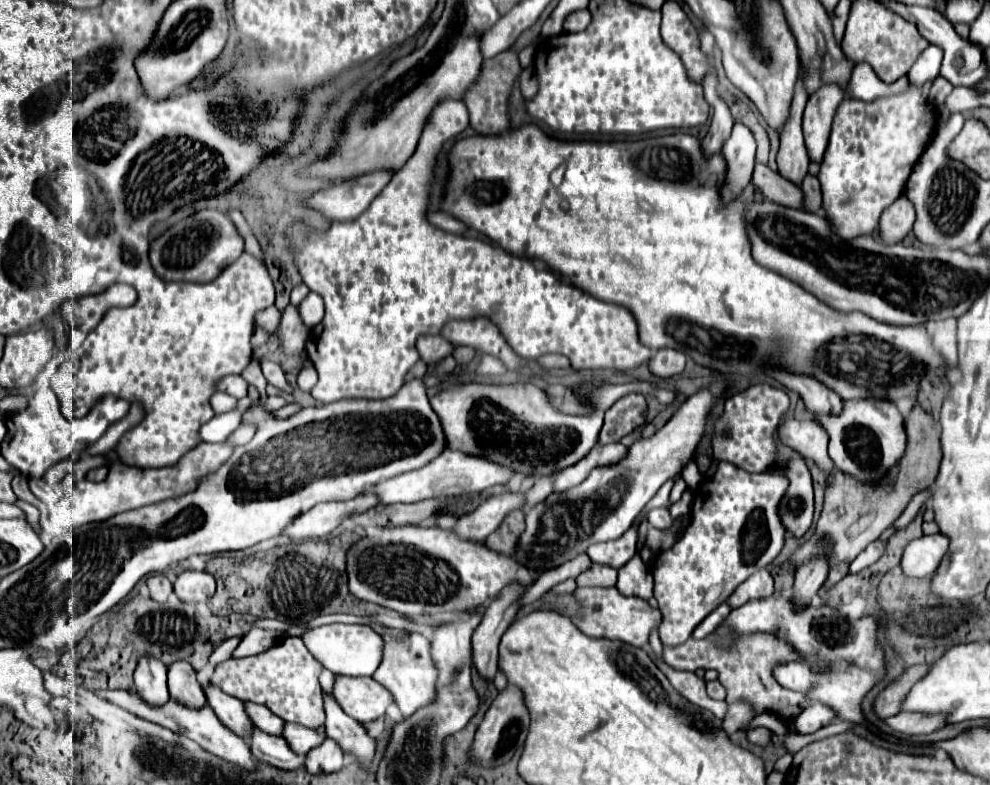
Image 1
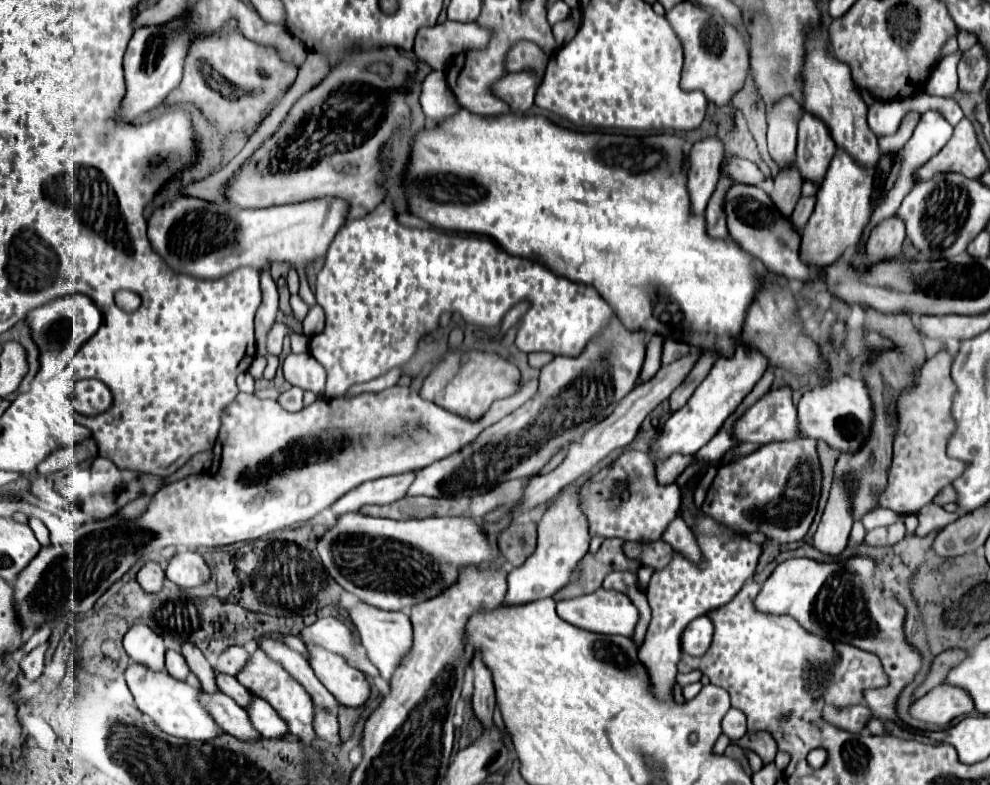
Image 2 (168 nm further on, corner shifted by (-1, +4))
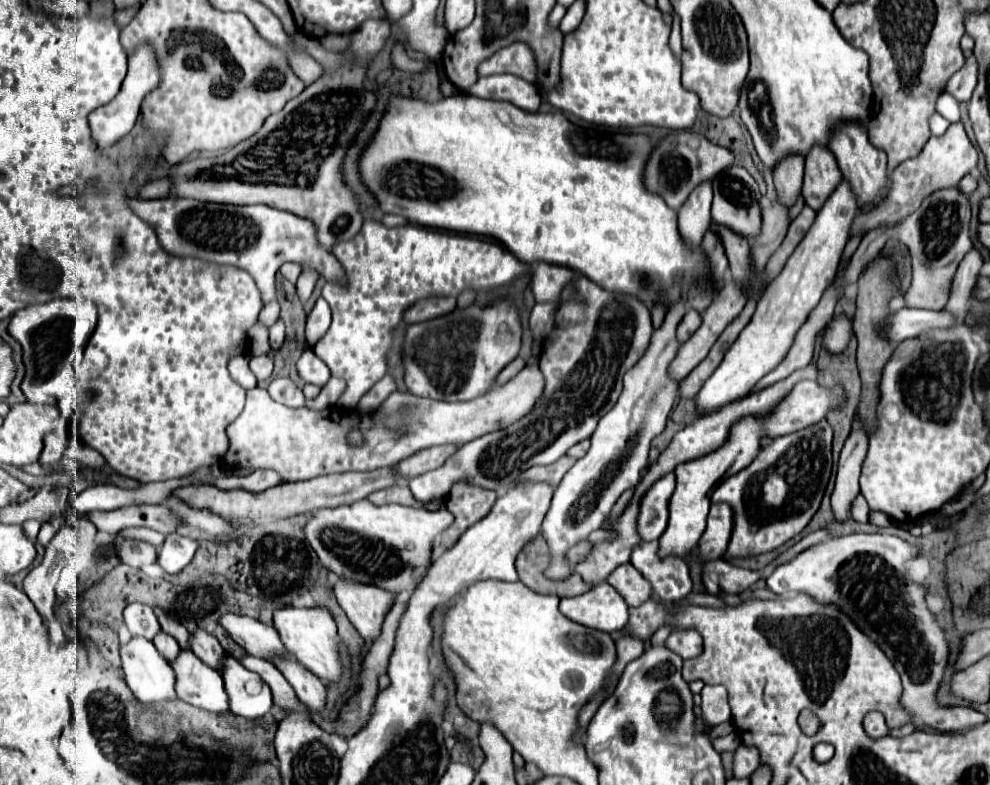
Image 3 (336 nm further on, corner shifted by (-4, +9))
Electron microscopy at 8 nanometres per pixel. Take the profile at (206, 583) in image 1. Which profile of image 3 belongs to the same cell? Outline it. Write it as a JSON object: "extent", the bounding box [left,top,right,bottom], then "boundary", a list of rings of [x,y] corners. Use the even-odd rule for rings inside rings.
{"extent":[157,534,199,574],"boundary":[[[169,534],[157,554],[157,562],[165,572],[177,574],[193,560],[197,546],[199,546],[199,542],[193,538]]]}

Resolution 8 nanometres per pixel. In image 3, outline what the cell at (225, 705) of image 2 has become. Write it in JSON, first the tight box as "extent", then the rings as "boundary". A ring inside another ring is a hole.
{"extent":[171,650,229,712],"boundary":[[[181,650],[171,668],[175,670],[175,692],[183,702],[211,712],[229,710],[221,674],[215,674],[191,650]]]}

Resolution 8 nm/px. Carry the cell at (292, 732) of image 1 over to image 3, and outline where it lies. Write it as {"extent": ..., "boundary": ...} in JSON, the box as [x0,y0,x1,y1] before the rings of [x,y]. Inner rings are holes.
{"extent":[223,654,273,718],"boundary":[[[227,654],[227,662],[223,662],[225,690],[229,696],[229,710],[243,718],[261,718],[273,708],[273,698],[267,682],[259,678],[259,674],[249,672],[237,658]]]}

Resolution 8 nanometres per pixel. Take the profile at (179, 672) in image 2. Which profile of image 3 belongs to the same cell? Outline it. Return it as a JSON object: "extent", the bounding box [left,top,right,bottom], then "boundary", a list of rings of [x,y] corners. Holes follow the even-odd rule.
{"extent":[153,632,181,660],"boundary":[[[159,632],[159,634],[153,638],[153,642],[155,642],[155,648],[161,652],[161,656],[167,658],[167,660],[177,658],[177,654],[181,652],[179,644],[175,642],[175,638],[171,638],[171,636],[165,634],[165,632]]]}

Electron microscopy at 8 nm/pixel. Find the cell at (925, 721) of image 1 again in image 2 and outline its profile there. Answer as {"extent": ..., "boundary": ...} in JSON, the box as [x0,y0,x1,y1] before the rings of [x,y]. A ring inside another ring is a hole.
{"extent":[910,685,974,725],"boundary":[[[938,685],[930,689],[922,699],[912,703],[910,715],[914,719],[934,723],[934,725],[948,725],[952,719],[960,715],[968,715],[974,711],[974,703],[966,691],[952,687],[952,685]]]}

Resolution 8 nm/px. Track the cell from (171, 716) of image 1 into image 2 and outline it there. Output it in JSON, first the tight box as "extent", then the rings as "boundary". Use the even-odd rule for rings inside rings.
{"extent":[126,663,222,741],"boundary":[[[136,663],[126,669],[126,683],[130,693],[134,695],[136,707],[142,713],[150,715],[156,721],[156,725],[168,735],[182,737],[182,739],[196,739],[196,741],[210,741],[222,735],[218,723],[212,719],[212,715],[208,715],[208,711],[204,711],[204,705],[200,703],[202,691],[198,687],[178,681],[170,677],[166,671],[154,673],[148,667]]]}

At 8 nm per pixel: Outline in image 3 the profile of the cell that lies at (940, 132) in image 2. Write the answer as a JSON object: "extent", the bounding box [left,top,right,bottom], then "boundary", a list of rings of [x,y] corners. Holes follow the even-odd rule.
{"extent":[931,114,949,136],"boundary":[[[935,114],[933,118],[931,118],[931,134],[933,136],[941,136],[941,134],[945,134],[945,130],[949,128],[949,120],[945,120],[941,114]]]}

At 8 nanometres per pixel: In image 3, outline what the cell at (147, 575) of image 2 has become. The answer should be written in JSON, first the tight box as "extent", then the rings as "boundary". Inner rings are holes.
{"extent":[115,538,157,568],"boundary":[[[123,538],[123,542],[115,544],[115,552],[123,564],[133,568],[141,568],[143,564],[153,564],[157,560],[157,550],[153,544],[133,538]]]}

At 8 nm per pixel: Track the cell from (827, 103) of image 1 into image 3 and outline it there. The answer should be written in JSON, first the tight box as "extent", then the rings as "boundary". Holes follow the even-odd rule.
{"extent":[805,146,843,212],"boundary":[[[813,146],[811,154],[807,154],[805,158],[805,204],[817,212],[825,204],[825,200],[835,192],[841,180],[843,176],[831,150],[825,150],[825,146]]]}

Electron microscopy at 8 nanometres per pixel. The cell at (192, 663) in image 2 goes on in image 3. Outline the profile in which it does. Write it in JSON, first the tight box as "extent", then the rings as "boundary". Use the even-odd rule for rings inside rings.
{"extent":[153,608,189,648],"boundary":[[[153,608],[155,610],[155,616],[159,618],[159,624],[161,624],[161,630],[165,630],[167,634],[171,634],[181,648],[189,648],[189,632],[179,624],[175,622],[175,618],[167,616],[161,608]]]}

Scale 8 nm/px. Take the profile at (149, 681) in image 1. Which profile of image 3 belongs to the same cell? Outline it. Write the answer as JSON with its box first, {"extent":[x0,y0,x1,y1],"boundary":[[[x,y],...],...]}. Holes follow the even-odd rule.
{"extent":[123,602,161,640],"boundary":[[[133,602],[125,608],[123,616],[125,616],[125,622],[127,622],[131,636],[143,636],[147,640],[153,640],[153,636],[161,630],[157,616],[153,614],[153,608],[147,604]]]}

